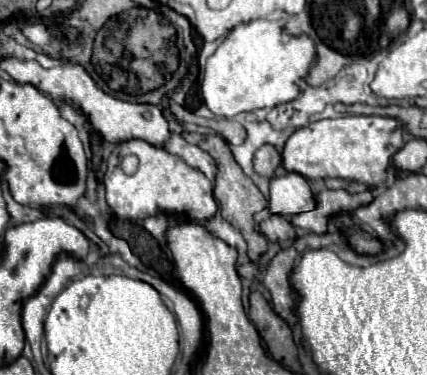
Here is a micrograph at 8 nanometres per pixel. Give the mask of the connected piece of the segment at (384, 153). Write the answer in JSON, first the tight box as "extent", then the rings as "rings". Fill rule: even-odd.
{"extent":[281,116,401,188],"rings":[[[343,116],[335,120],[311,122],[297,128],[285,142],[281,156],[287,172],[297,172],[307,180],[343,178],[363,182],[375,188],[385,182],[391,156],[401,148],[401,132],[397,120],[381,116]]]}

